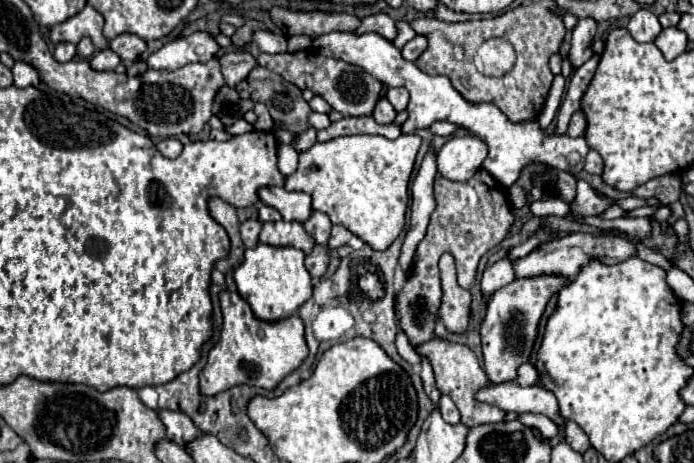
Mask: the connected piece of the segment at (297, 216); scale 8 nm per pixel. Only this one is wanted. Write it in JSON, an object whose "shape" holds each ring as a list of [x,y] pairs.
{"shape":[[[266,186],[258,190],[258,200],[264,202],[266,206],[276,208],[284,220],[296,220],[304,222],[308,220],[312,206],[310,206],[310,196],[304,192],[288,192],[282,186]]]}

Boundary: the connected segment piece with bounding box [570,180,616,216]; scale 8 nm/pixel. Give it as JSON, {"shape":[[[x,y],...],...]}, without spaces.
{"shape":[[[578,180],[578,196],[570,204],[570,208],[572,208],[574,216],[596,216],[596,214],[608,210],[612,204],[616,204],[616,200],[600,198],[588,182]]]}

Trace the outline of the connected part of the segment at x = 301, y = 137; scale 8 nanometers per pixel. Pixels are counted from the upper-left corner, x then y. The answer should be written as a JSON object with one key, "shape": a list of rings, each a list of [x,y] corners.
{"shape":[[[308,128],[304,134],[298,134],[298,136],[292,140],[292,148],[298,150],[298,152],[304,152],[304,150],[308,150],[314,142],[316,142],[316,130],[314,130],[314,128]]]}

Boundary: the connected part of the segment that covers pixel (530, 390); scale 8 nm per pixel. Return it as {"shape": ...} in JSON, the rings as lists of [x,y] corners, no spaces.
{"shape":[[[514,382],[504,384],[490,384],[488,388],[480,390],[476,394],[480,402],[496,404],[498,408],[506,412],[532,412],[532,414],[544,414],[552,422],[562,424],[562,416],[558,414],[558,400],[554,392],[542,388],[542,386],[518,386]]]}

